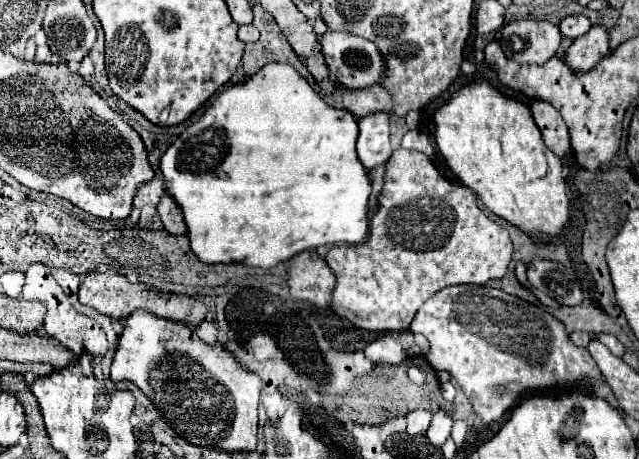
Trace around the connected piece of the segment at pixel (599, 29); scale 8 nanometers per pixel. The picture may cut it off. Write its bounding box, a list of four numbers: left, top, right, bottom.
[565,24,609,72]

